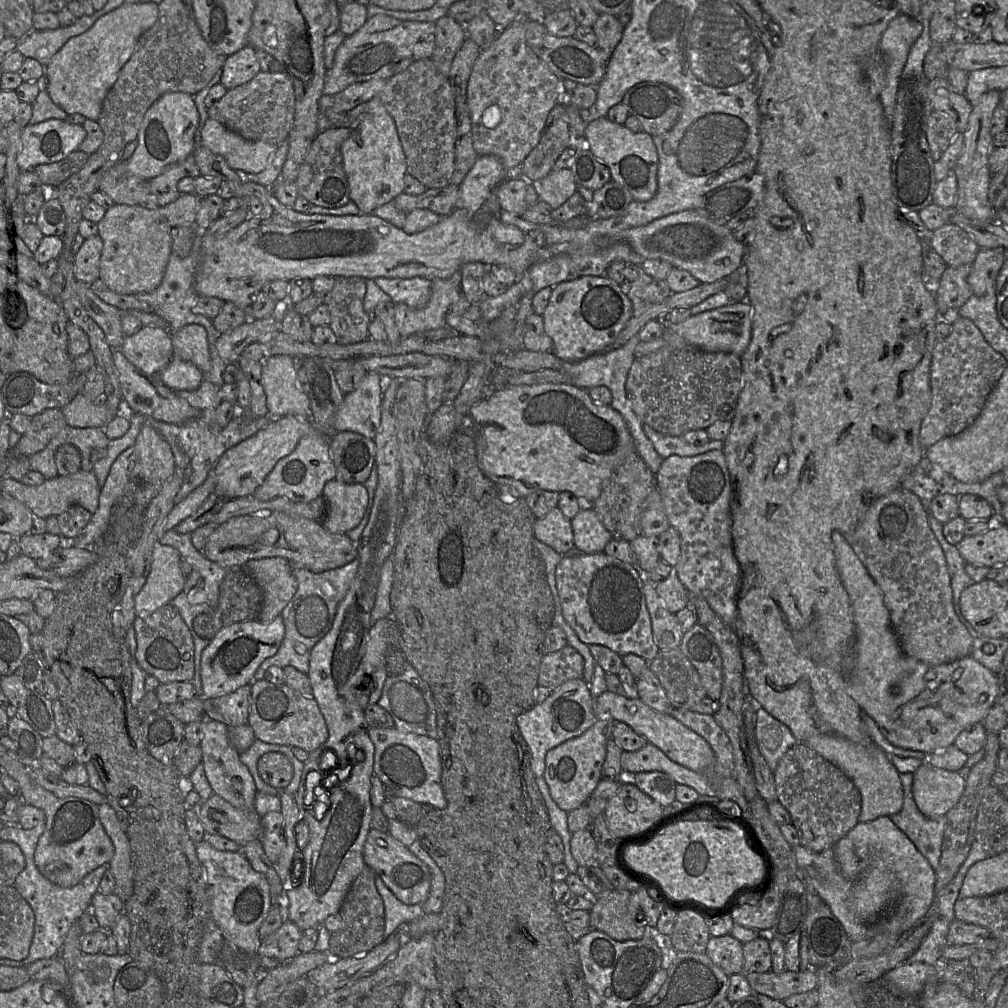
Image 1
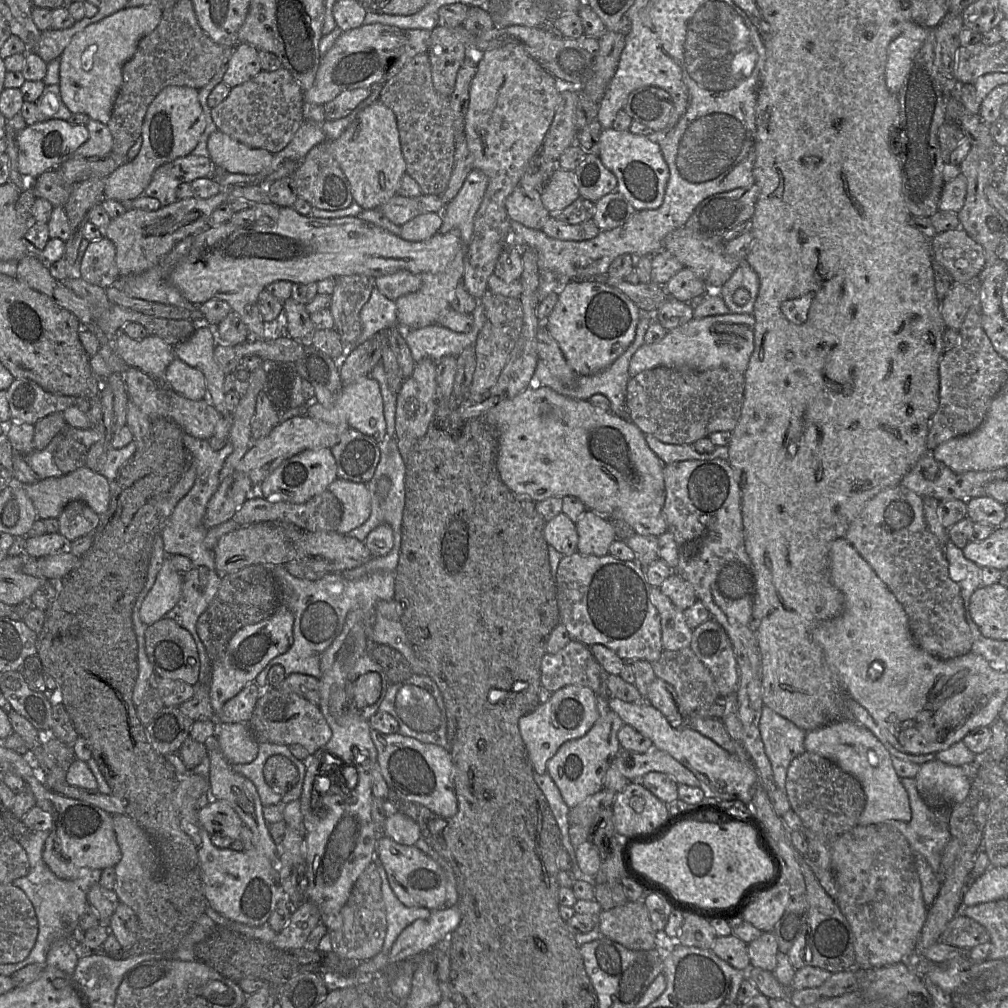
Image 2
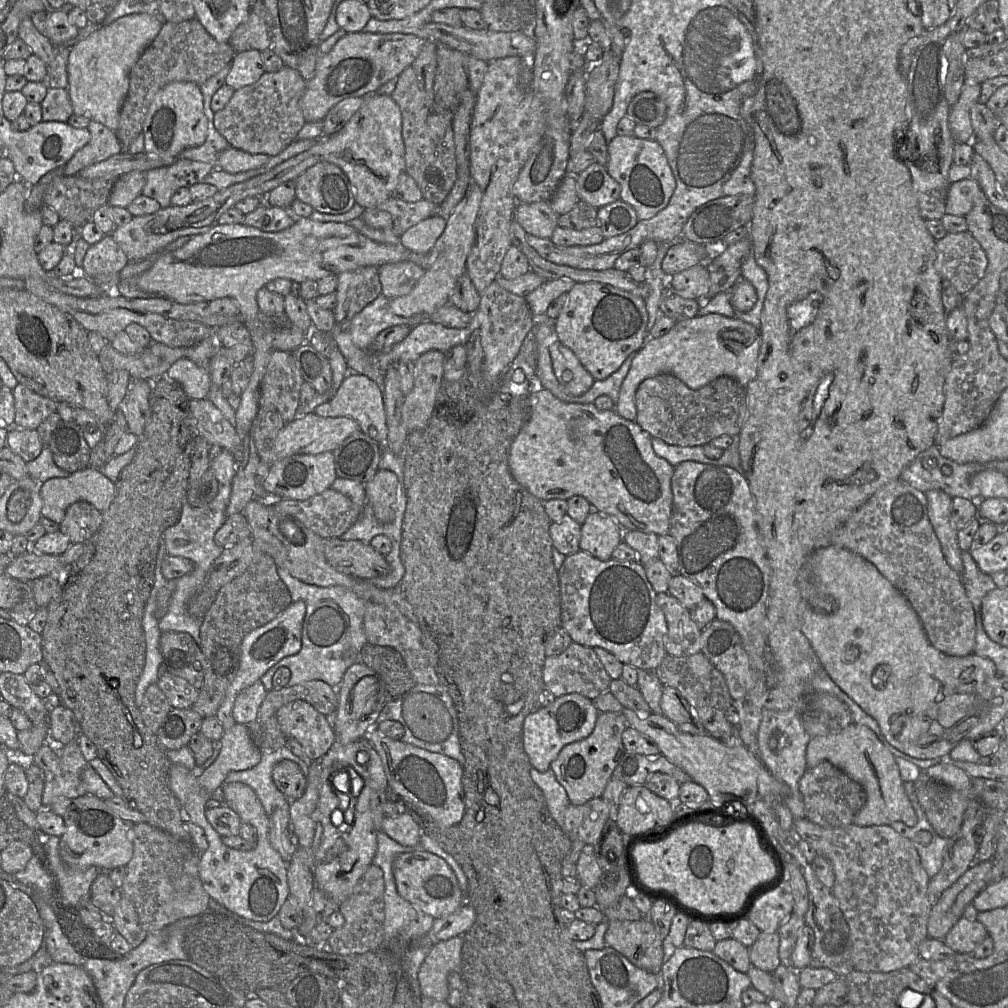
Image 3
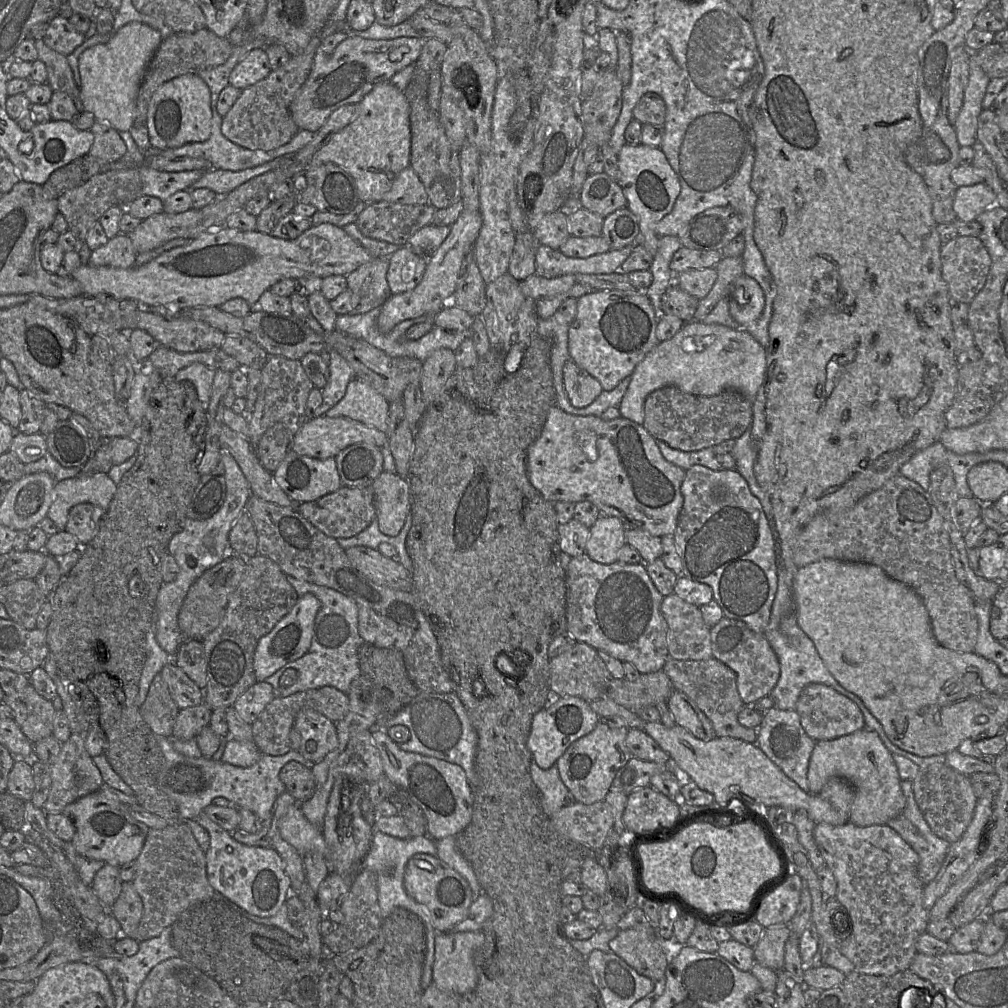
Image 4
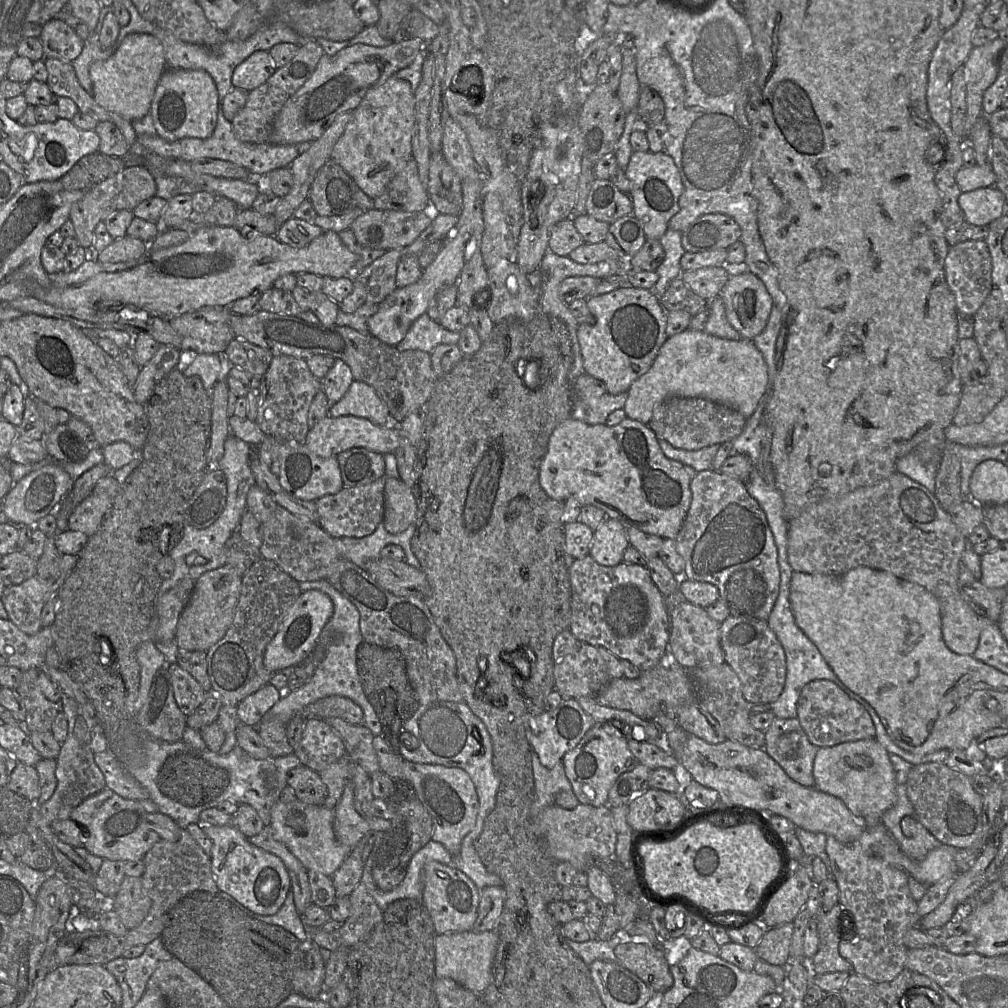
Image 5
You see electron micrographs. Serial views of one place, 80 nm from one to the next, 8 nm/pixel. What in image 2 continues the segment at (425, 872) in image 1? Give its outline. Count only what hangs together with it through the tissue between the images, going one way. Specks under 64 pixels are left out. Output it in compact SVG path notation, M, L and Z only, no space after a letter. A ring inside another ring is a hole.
M386 835L379 836L376 860L385 869L389 884L397 898L407 907L437 910L446 906L447 878L440 865L416 846L396 843Z

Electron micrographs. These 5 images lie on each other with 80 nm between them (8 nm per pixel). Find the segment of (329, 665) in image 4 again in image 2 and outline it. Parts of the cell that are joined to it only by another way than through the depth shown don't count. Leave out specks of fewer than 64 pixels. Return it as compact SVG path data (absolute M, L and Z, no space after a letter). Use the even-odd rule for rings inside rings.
M284 566L270 568L276 582L280 586L281 605L286 607L294 616L293 643L285 653L270 660L265 668L257 675L254 683L258 684L260 687L268 685L268 672L274 665L281 665L286 675L300 673L319 679L321 676L321 655L341 633L347 614L354 609L362 610L365 628L370 640L371 628L375 623L376 604L380 600L389 601L394 599L395 573L391 571L373 572L356 580L348 580L344 578L341 573L327 573L319 580L308 580L291 575Z

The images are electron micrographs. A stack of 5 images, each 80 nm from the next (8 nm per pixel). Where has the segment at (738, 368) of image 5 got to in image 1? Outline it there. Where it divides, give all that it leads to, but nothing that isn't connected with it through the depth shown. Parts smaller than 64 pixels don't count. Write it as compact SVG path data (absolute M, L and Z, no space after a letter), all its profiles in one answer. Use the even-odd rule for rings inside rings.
M730 302L727 306L690 315L684 322L665 329L663 336L651 342L639 342L634 357L639 358L665 345L683 348L692 345L710 352L730 352L741 356L747 349L752 333L752 307L748 303Z

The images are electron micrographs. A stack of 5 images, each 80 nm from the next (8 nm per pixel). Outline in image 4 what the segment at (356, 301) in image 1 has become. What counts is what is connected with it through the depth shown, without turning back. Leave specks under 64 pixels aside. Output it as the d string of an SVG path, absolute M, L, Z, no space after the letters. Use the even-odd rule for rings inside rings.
M383 256L362 264L346 276L347 290L351 291L350 314L381 307L392 295L386 278L388 268L389 256Z

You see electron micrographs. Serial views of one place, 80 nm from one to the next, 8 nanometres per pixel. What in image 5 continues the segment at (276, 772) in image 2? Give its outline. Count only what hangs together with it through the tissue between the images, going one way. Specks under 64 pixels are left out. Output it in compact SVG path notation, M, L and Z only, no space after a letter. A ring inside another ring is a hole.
M302 765L289 770L287 784L294 790L297 799L306 804L323 806L328 794L319 773Z

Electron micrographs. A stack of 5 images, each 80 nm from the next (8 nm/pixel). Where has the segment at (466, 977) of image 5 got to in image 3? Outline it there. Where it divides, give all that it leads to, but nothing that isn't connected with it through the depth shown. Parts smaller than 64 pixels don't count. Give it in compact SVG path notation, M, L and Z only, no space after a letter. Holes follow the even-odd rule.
M457 935L432 946L418 973L422 997L446 1001L448 976L459 973L463 942L463 935Z

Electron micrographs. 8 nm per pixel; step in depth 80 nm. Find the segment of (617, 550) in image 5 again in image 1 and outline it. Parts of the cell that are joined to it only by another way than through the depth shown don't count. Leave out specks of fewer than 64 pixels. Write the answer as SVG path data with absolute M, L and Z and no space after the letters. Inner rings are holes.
M589 505L571 519L574 550L582 554L603 552L606 544L612 539L595 511Z

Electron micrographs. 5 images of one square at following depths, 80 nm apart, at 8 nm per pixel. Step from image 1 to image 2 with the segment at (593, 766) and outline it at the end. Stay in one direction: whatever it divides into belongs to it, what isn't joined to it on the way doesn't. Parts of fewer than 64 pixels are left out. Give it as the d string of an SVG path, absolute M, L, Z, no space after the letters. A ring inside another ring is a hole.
M602 709L602 714L592 728L582 737L563 743L547 763L547 773L552 777L569 808L583 802L587 797L604 788L604 777L622 749L618 732L624 725L619 715Z

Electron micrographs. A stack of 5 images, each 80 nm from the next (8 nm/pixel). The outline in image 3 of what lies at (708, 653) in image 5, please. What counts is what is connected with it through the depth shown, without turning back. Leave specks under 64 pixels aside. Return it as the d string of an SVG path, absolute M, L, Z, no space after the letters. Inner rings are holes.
M658 593L656 603L667 623L666 653L676 657L700 653L702 630L692 619L691 610L668 593Z

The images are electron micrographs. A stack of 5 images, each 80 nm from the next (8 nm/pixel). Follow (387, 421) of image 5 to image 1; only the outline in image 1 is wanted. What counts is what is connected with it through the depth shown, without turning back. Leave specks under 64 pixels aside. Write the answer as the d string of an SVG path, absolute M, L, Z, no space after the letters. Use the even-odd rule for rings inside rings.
M368 372L359 386L344 396L338 410L333 431L351 431L374 439L381 425L382 376Z

